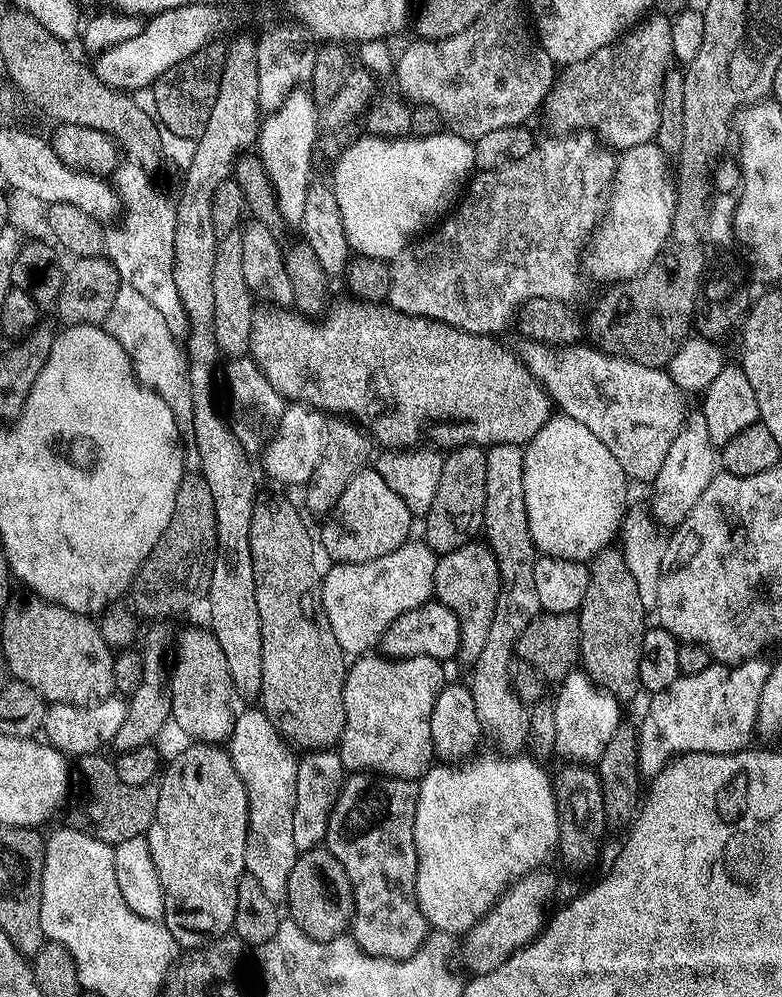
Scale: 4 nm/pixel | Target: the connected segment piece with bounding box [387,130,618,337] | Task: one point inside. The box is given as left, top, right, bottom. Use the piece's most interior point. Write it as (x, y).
(517, 234)

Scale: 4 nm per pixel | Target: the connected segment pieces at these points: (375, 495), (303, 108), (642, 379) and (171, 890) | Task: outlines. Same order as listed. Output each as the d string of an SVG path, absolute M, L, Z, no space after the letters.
M366 466L342 490L342 498L338 498L335 508L327 513L324 529L318 536L318 544L324 547L329 561L338 564L357 564L370 562L374 558L382 558L382 554L390 554L390 550L398 550L413 535L412 511L386 486L386 478L376 472L375 467Z
M297 86L276 110L263 117L258 141L258 155L276 195L276 211L281 221L300 226L310 195L308 179L312 176L312 151L316 131L321 131L320 112L310 91Z
M530 342L525 345L527 348L524 352L521 351L520 357L536 380L547 390L553 405L563 415L586 427L617 459L627 479L649 483L656 479L671 443L683 427L688 410L688 406L684 404L685 393L673 382L672 376L665 369L642 366L641 363L623 356L611 356L600 349L584 345Z
M192 742L189 745L185 752L180 752L173 758L172 765L169 768L167 765L159 777L158 810L154 814L154 822L149 826L146 835L150 854L154 858L154 866L158 870L158 878L162 882L162 890L164 891L164 919L162 923L165 928L170 930L170 934L176 939L176 943L181 949L196 950L204 946L200 944L206 943L205 945L207 945L209 942L223 938L233 931L234 910L238 910L238 882L246 875L244 855L246 854L246 834L248 833L248 791L242 778L238 778L238 770L234 770L232 755L228 752L227 747L220 744L201 744L199 742Z

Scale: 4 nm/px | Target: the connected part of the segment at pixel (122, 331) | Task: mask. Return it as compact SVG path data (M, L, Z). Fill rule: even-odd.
M121 283L118 294L114 298L114 306L110 306L110 314L102 327L104 331L112 335L114 342L118 342L118 346L122 346L122 350L126 350L136 371L136 379L141 384L147 385L148 388L152 388L160 395L162 402L166 402L166 406L170 406L170 414L174 414L174 422L178 426L180 443L184 446L184 474L185 476L199 476L202 458L198 458L198 438L194 438L194 390L190 390L188 357L178 338L170 334L165 320L162 319L162 314L158 314L158 309L143 294L138 294L138 290L134 290L134 286L125 283Z

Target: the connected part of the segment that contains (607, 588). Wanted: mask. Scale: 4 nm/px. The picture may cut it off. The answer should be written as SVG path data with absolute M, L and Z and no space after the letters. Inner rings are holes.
M619 547L603 548L588 564L590 586L582 598L580 617L579 663L596 684L611 692L617 700L627 702L641 691L640 659L642 638L646 631L643 595L630 574L627 560Z

